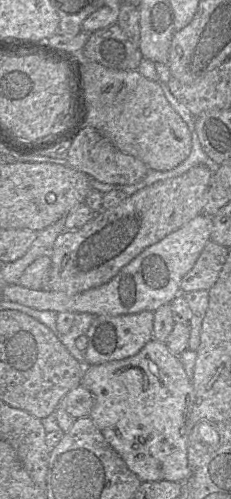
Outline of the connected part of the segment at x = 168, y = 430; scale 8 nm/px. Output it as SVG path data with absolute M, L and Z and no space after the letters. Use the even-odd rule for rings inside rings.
M152 339L132 357L101 365L88 365L81 384L95 399L90 418L142 483L157 481L183 483L189 478L190 419L195 406L196 393L180 356L172 354L166 343Z

